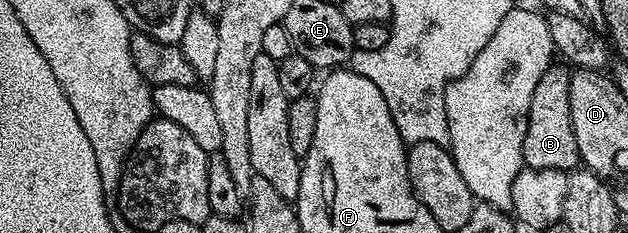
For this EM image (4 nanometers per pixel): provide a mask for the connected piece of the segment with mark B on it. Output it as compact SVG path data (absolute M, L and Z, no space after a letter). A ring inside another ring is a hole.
M555 62L541 74L541 82L537 82L533 90L533 98L527 111L527 129L523 143L523 163L528 168L537 170L561 170L570 173L580 167L581 161L577 150L577 134L573 130L573 118L569 114L569 82L572 69L566 63Z

